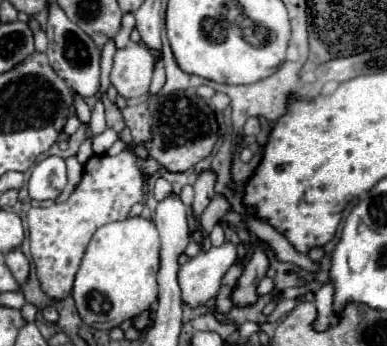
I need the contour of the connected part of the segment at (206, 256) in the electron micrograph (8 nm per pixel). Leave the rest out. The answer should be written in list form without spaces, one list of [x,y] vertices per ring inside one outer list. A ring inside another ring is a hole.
[[[225,242],[223,246],[211,248],[209,252],[199,252],[195,258],[183,264],[177,274],[183,302],[191,308],[197,308],[215,298],[221,278],[235,264],[235,260],[237,248]]]

